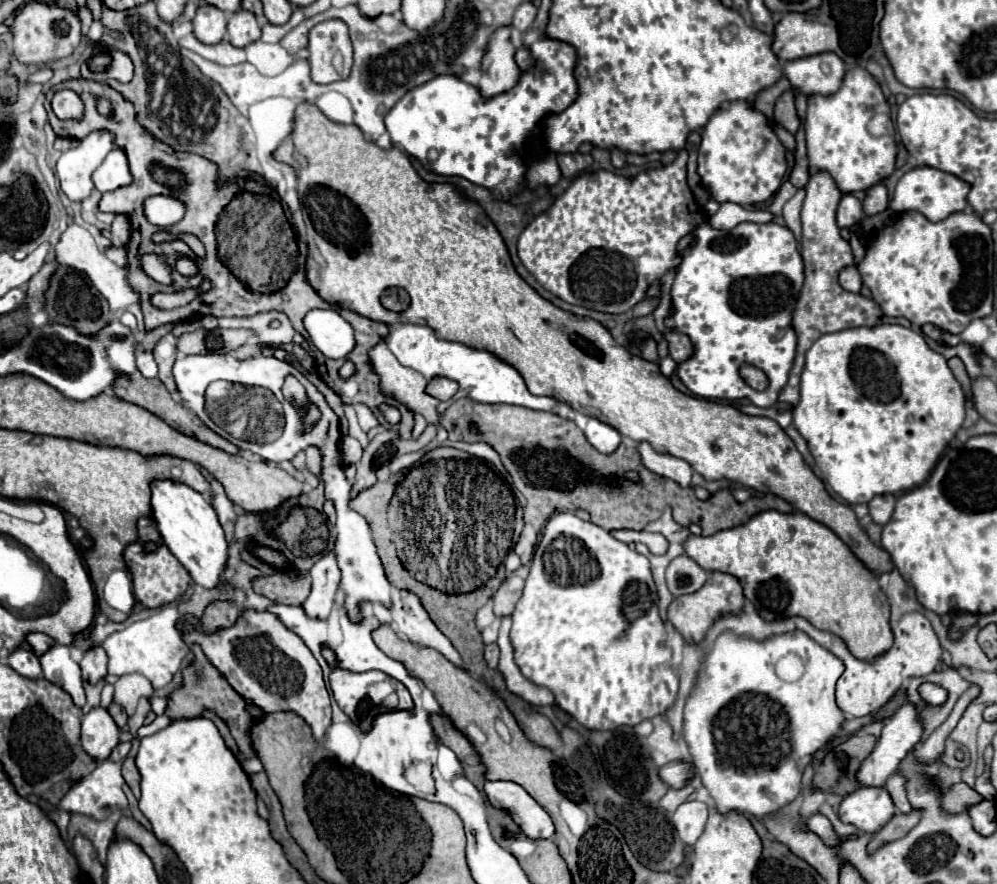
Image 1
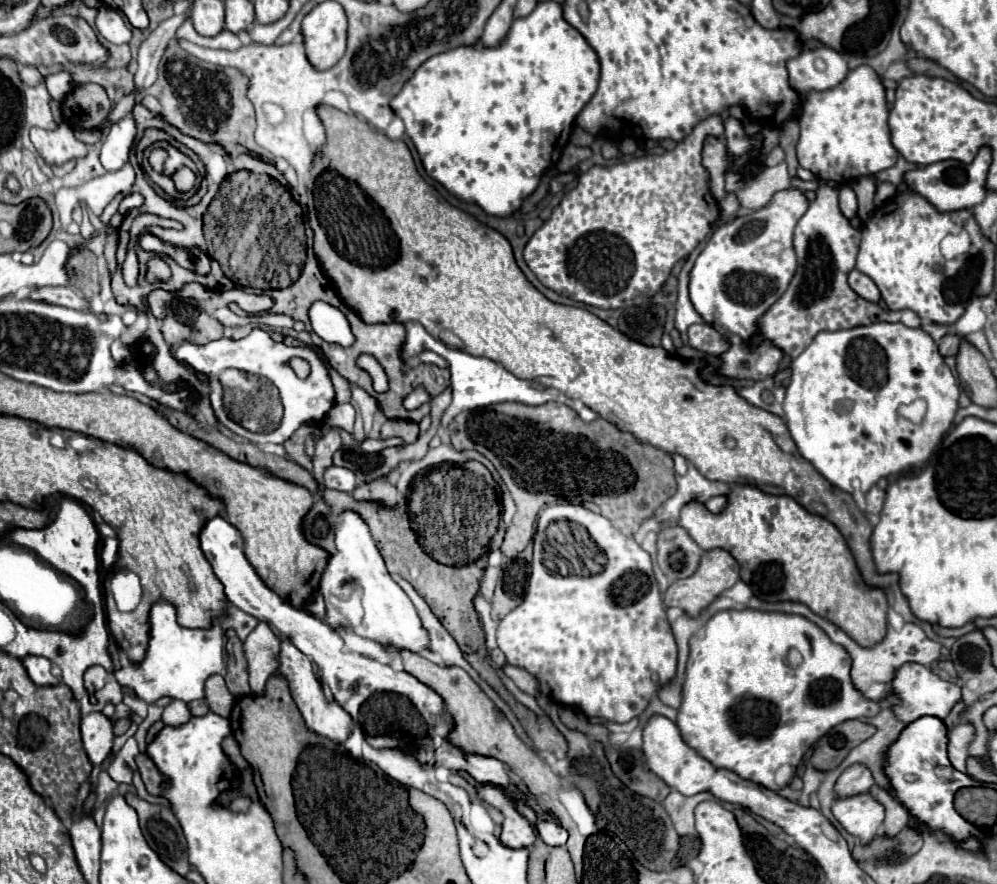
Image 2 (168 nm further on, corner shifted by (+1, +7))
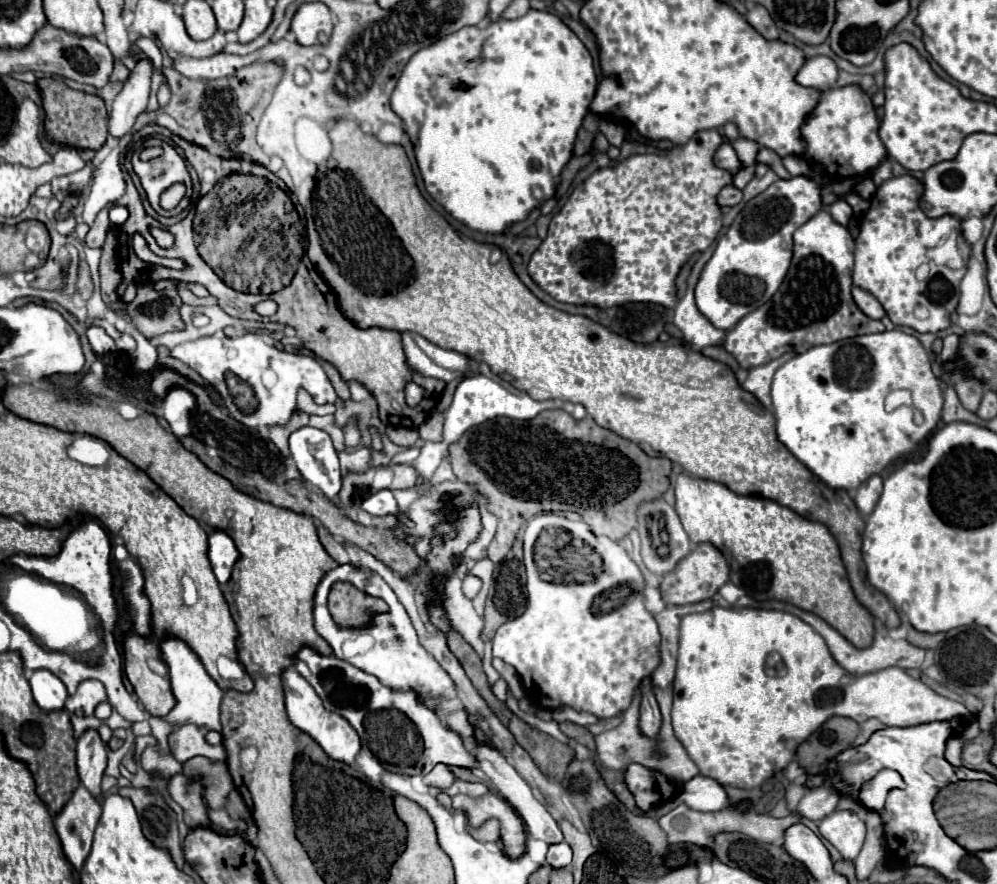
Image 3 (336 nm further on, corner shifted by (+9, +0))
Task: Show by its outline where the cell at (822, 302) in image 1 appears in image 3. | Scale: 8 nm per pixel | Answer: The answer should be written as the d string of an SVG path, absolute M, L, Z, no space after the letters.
M820 209L814 217L810 217L802 227L796 229L792 265L790 265L780 289L774 293L774 297L770 301L766 301L766 305L758 307L756 311L748 313L744 319L740 319L738 325L726 333L724 341L718 347L722 347L726 353L730 353L740 363L742 369L754 369L758 365L766 365L772 359L782 357L784 353L790 353L790 351L804 353L806 349L810 349L814 345L824 345L824 343L834 343L834 341L864 335L864 333L884 331L884 325L880 321L874 321L868 315L864 315L850 295L852 265L854 265L852 235L848 233L848 229L844 225L838 225L826 209Z

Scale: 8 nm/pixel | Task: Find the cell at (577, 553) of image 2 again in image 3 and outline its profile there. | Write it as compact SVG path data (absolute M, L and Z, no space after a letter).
M544 513L544 515L534 517L526 527L526 533L524 533L524 567L526 567L526 577L528 577L528 581L526 581L528 605L526 605L526 611L520 617L502 623L500 629L496 631L494 639L492 639L494 657L502 659L504 663L512 665L518 671L518 675L522 679L522 685L524 685L524 691L526 691L526 697L540 709L558 709L558 707L568 705L576 711L592 713L598 719L610 719L610 717L616 717L616 715L624 713L628 709L628 705L632 703L634 693L640 689L642 681L652 677L652 673L660 665L660 639L662 637L660 637L656 619L644 607L644 587L646 587L646 583L644 583L644 577L642 577L638 565L628 557L626 549L622 549L616 541L612 541L606 535L592 533L590 527L584 521L572 521L572 519L562 517L562 515Z

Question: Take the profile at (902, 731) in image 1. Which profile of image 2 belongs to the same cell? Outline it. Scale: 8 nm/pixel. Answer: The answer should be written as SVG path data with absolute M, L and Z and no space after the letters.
M854 764L840 774L840 778L834 784L834 794L836 794L836 798L856 796L856 794L868 792L868 788L872 784L874 784L874 780L870 776L870 770L866 770L862 764Z

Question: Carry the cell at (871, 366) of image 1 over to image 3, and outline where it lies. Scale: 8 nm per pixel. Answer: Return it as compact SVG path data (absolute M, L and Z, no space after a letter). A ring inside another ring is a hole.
M902 331L858 335L830 345L810 347L774 373L772 401L778 441L834 491L854 491L872 475L880 475L886 467L916 453L922 441L934 433L944 405L940 381L932 373L926 349L916 337ZM894 389L910 389L914 409L924 415L922 425L914 425L912 413L906 407L894 413L884 411L884 397Z

